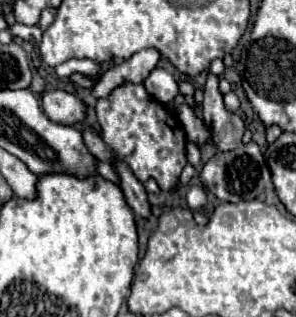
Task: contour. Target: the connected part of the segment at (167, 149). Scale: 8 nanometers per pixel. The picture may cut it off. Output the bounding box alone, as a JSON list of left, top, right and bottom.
[95,83,187,191]

